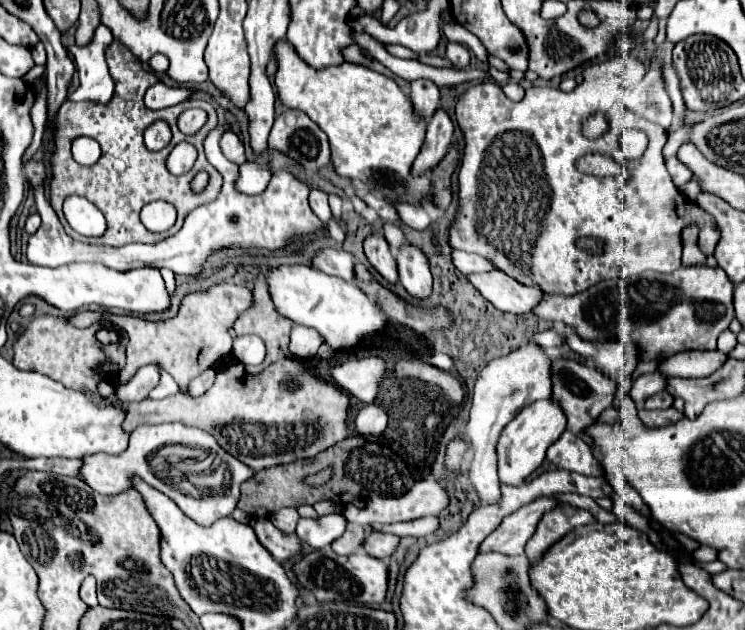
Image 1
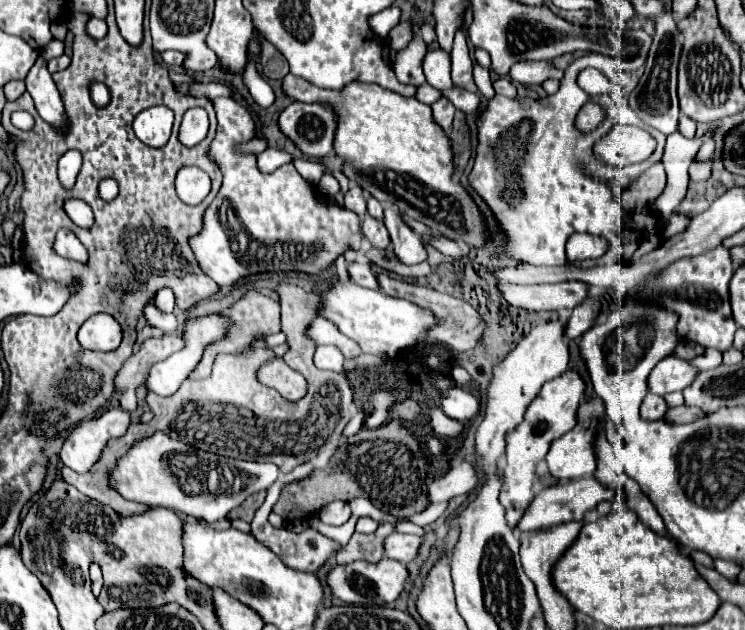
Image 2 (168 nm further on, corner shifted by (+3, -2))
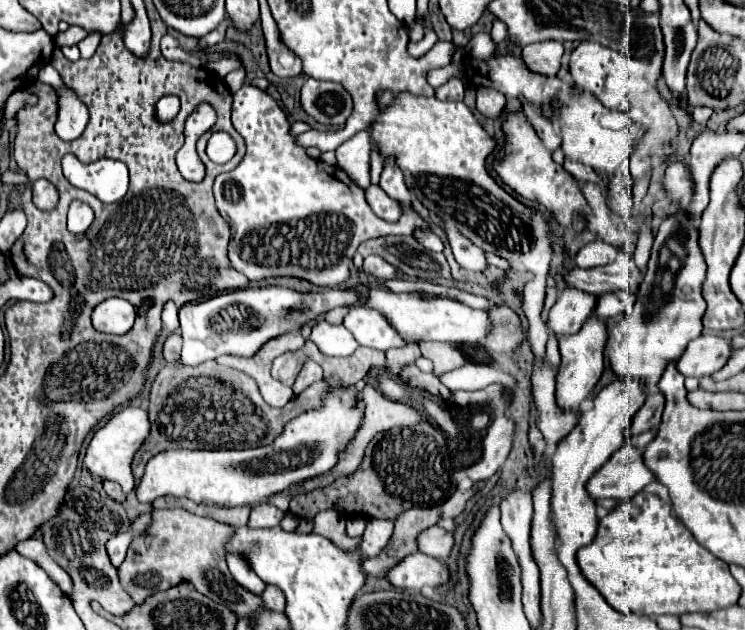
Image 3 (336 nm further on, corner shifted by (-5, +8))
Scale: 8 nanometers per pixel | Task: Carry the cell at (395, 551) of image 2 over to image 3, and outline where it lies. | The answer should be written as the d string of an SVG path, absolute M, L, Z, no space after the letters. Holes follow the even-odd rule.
M430 526L426 530L422 530L416 538L418 550L432 556L432 558L448 558L452 546L454 546L454 538L452 532L446 532L438 526Z

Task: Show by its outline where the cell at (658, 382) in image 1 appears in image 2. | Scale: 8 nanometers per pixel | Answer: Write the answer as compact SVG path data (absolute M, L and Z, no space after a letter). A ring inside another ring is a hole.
M668 356L656 364L650 374L648 386L652 394L664 396L676 390L684 390L698 376L698 370L690 364L690 360L682 360L678 356Z

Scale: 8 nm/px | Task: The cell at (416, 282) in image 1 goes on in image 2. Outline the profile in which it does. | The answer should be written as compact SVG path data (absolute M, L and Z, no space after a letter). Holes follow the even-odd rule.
M392 204L384 206L384 224L390 232L394 252L404 264L418 264L428 258L422 238L412 232L412 228L402 220L400 212Z

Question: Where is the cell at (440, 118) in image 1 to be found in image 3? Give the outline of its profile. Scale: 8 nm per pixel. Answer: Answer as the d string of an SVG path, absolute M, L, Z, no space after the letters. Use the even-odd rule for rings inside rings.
M452 78L452 82L446 82L444 86L436 88L436 98L438 100L452 100L458 102L464 98L464 82L458 78Z

